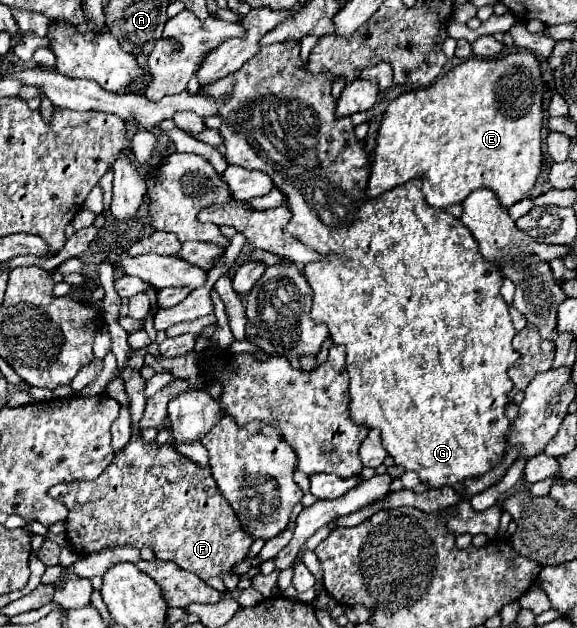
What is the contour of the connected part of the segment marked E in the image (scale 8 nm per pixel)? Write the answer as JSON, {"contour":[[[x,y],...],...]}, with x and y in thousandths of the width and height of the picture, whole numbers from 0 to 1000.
{"contour":[[[917,81],[882,84],[868,94],[813,94],[744,139],[698,148],[671,170],[653,209],[636,311],[660,311],[709,285],[730,285],[730,304],[733,311],[744,311],[744,326],[754,333],[802,323],[813,307],[834,298],[851,301],[872,330],[893,326],[917,314],[941,260],[938,161],[938,110],[931,91]]]}

